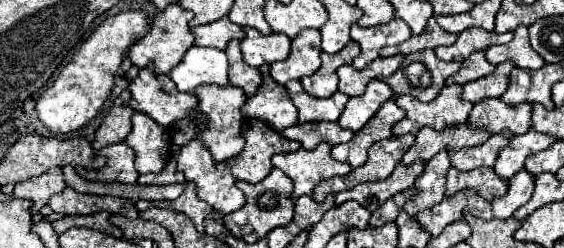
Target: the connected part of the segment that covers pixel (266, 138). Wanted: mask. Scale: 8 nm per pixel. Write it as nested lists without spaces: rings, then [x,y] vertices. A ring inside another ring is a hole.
[[[246,119],[242,123],[242,137],[246,139],[244,149],[226,163],[230,165],[230,171],[236,179],[248,183],[258,183],[270,173],[272,169],[270,157],[274,153],[296,151],[300,147],[298,141],[290,141],[282,137],[266,123],[256,119]]]

